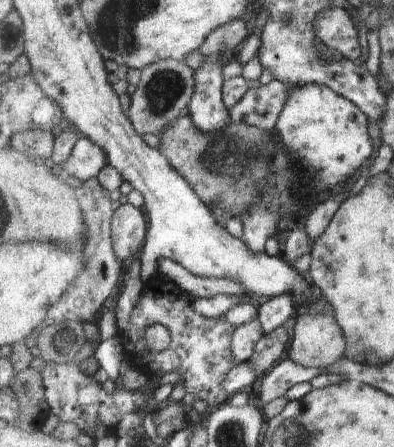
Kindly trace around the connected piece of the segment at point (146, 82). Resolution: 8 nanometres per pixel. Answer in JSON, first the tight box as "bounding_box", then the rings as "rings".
{"bounding_box":[128,58,198,137],"rings":[[[172,58],[152,63],[142,69],[141,73],[141,81],[132,95],[128,116],[141,136],[152,133],[152,135],[161,137],[180,117],[189,113],[197,90],[198,73],[185,61],[181,62]]]}

